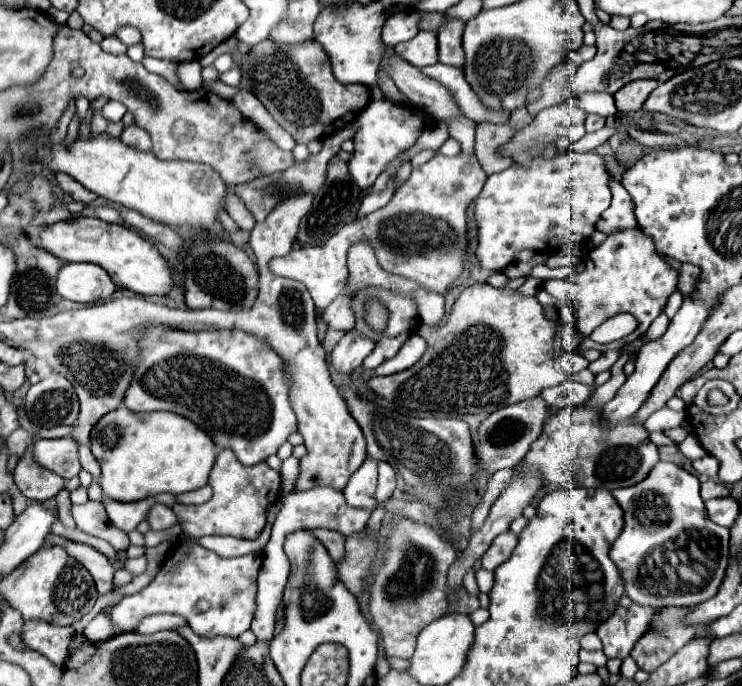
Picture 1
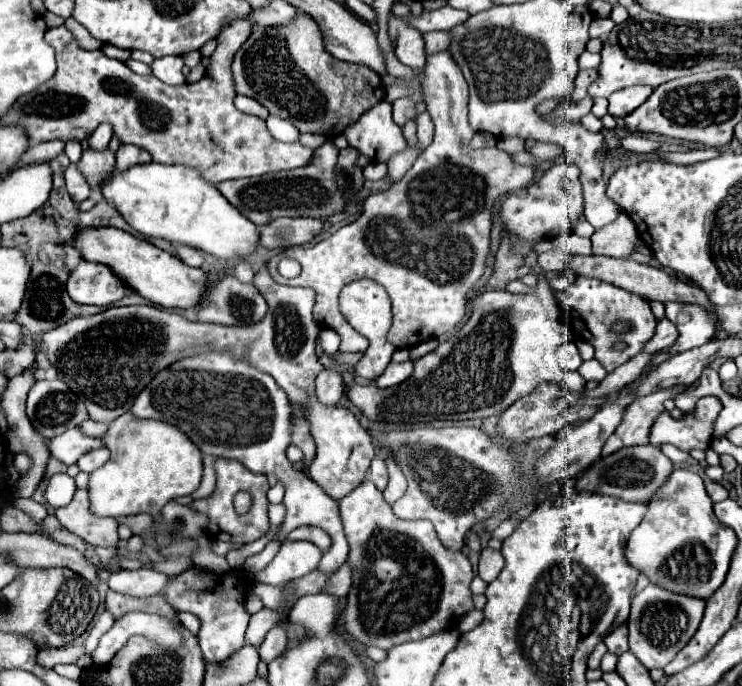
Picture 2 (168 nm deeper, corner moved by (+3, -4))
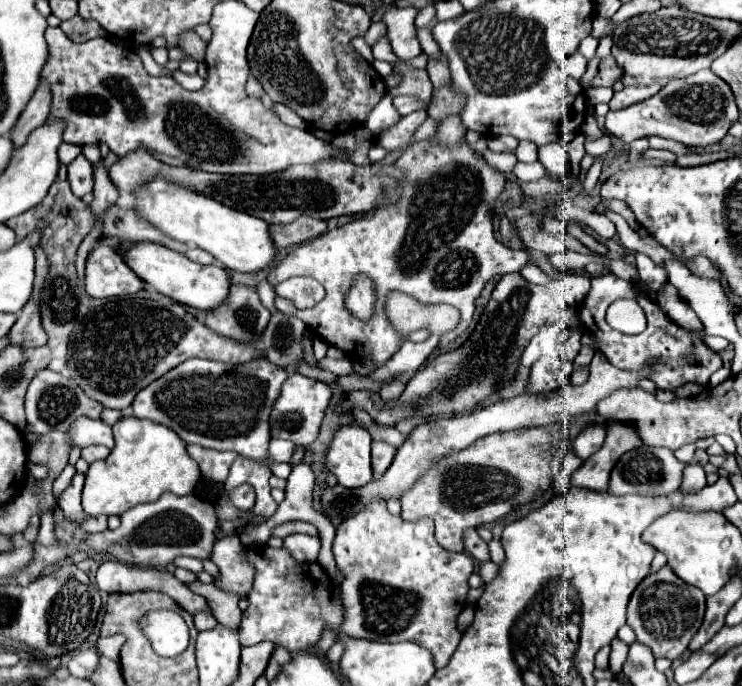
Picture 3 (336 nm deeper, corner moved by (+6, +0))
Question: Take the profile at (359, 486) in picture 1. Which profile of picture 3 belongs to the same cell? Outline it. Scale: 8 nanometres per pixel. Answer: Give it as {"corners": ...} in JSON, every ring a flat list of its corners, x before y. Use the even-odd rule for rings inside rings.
{"corners":[[372,502,362,514,346,518,340,524,334,538,334,558,344,572,344,582,340,584,346,608,342,624,344,634,376,642,416,642,430,650,436,668,444,668,450,662,462,636,456,628,456,618,466,606,468,576,472,574,474,562,464,552,442,548,434,538,434,522,430,522,430,518,404,522,400,516,392,516,384,502]]}

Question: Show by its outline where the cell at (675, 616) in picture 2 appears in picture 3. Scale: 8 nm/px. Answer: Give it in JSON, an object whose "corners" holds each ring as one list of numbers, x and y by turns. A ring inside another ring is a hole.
{"corners":[[670,566,660,568,658,572,648,574,632,592,628,604,628,626,636,632,638,642,646,642,654,650,656,658,680,658,686,650,698,628,702,626,706,610,706,596,682,582]]}

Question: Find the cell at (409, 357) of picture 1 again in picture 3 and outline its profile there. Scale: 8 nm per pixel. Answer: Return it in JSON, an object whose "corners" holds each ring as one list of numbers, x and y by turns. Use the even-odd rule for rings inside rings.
{"corners":[[396,378,394,382,386,382,386,384,382,386,382,390,380,390,380,396,382,396,382,400,390,402,390,400,398,398,398,396,402,394,404,386,406,386,406,384,404,384,404,378]]}

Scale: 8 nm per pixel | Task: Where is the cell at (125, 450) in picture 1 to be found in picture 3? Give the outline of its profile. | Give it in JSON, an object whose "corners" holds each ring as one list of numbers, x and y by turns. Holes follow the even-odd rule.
{"corners":[[123,415,114,424,114,440,116,446,110,456,90,464,86,472,82,506,88,516,120,516,136,504,156,502,164,492,186,496,192,494,200,482,198,464,188,456,186,444,166,426]]}

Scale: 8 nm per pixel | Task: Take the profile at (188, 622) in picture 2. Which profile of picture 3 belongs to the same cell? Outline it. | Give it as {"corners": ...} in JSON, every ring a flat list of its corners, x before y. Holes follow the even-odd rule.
{"corners":[[208,610,208,612,196,614,196,616,194,616,194,624,196,624,196,628,202,632,202,630,212,630,218,622,212,618,212,612]]}

